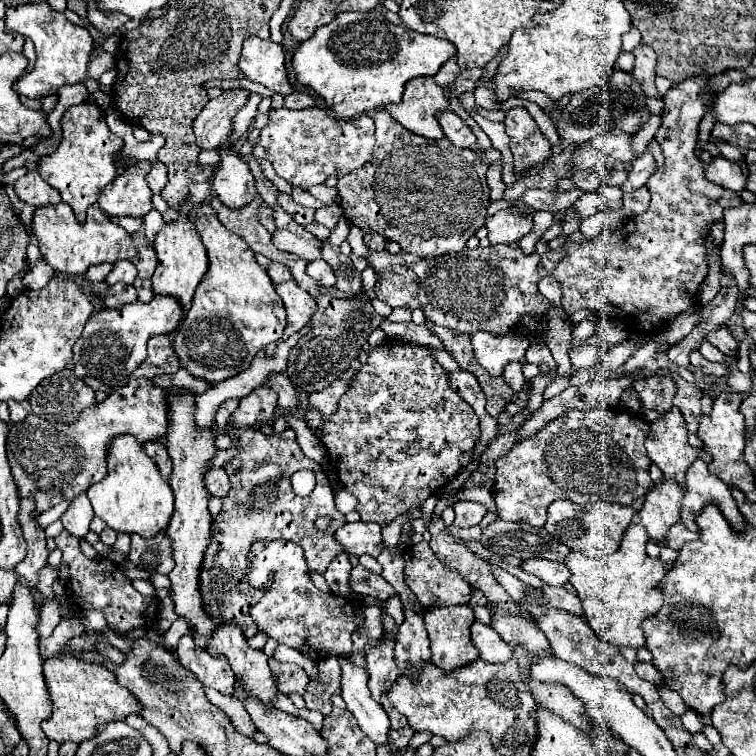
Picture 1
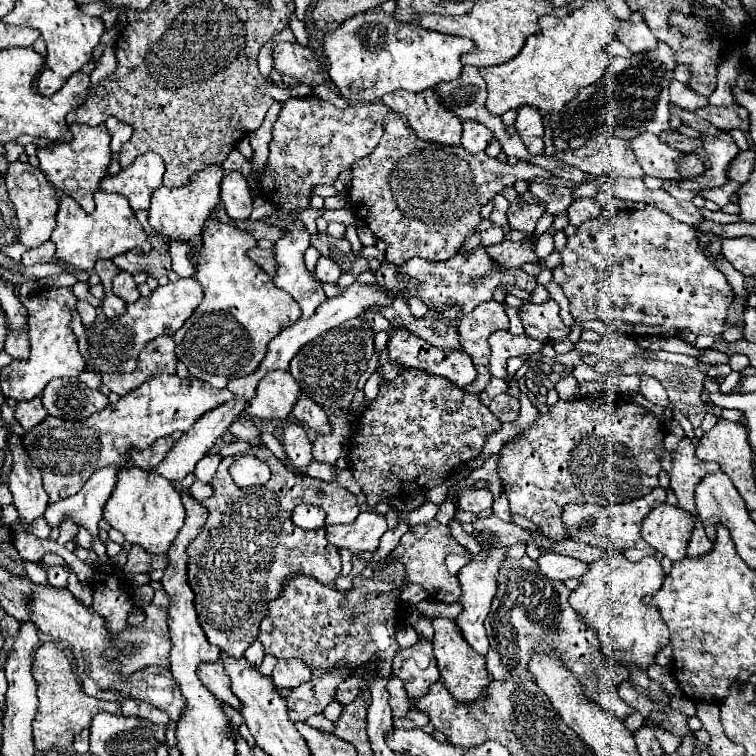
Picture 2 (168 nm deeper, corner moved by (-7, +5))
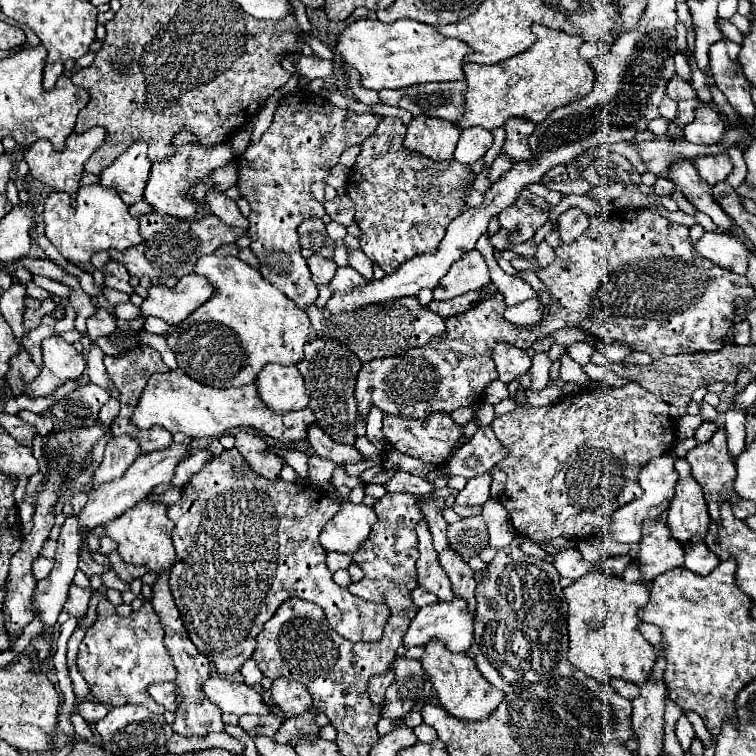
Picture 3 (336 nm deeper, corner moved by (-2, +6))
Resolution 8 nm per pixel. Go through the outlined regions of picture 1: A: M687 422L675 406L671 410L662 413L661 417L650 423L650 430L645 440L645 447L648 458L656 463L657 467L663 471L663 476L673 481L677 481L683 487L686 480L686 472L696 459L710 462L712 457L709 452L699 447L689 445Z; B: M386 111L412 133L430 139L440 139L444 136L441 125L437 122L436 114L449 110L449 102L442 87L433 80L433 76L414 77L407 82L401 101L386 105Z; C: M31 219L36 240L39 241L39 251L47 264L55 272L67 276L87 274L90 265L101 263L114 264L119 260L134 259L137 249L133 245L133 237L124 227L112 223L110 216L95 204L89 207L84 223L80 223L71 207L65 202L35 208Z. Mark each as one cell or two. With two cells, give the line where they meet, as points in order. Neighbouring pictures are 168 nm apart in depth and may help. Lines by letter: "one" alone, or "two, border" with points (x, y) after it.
A: one
B: one
C: one

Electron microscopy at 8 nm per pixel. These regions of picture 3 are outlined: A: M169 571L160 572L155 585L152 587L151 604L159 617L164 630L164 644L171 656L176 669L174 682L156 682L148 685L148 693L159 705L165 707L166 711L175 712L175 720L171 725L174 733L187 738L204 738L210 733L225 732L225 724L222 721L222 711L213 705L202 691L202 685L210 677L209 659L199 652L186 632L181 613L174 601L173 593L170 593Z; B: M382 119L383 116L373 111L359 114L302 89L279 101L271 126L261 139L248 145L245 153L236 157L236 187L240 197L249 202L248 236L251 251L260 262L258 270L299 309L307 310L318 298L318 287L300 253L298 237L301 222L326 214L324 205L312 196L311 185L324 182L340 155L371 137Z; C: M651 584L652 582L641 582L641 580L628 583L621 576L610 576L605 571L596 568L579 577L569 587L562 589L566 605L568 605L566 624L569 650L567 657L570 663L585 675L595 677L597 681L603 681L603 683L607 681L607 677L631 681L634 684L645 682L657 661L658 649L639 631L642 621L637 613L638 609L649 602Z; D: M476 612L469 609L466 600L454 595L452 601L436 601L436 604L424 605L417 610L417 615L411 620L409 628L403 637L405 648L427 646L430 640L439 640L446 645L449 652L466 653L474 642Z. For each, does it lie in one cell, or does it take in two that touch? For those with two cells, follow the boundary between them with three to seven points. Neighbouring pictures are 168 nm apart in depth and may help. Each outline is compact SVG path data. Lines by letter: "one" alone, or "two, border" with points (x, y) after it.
A: two, border (174, 683), (174, 697), (175, 710)
B: one
C: one
D: one

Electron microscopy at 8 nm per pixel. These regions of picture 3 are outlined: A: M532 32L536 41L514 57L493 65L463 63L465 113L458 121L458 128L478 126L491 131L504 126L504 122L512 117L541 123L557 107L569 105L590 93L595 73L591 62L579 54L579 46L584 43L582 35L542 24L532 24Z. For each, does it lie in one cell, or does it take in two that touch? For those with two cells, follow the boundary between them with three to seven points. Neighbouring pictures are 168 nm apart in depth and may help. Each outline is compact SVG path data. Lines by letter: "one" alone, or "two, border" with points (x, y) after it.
A: one

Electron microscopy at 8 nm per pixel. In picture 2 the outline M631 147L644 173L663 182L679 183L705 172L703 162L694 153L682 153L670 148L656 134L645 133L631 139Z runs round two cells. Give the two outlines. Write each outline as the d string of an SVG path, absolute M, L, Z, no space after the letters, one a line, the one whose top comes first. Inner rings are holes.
M641 134L641 137L631 139L631 147L647 176L663 182L676 182L681 177L680 161L683 153L661 142L658 135Z
M683 153L680 161L681 177L676 182L704 174L705 166L702 163L694 153Z

